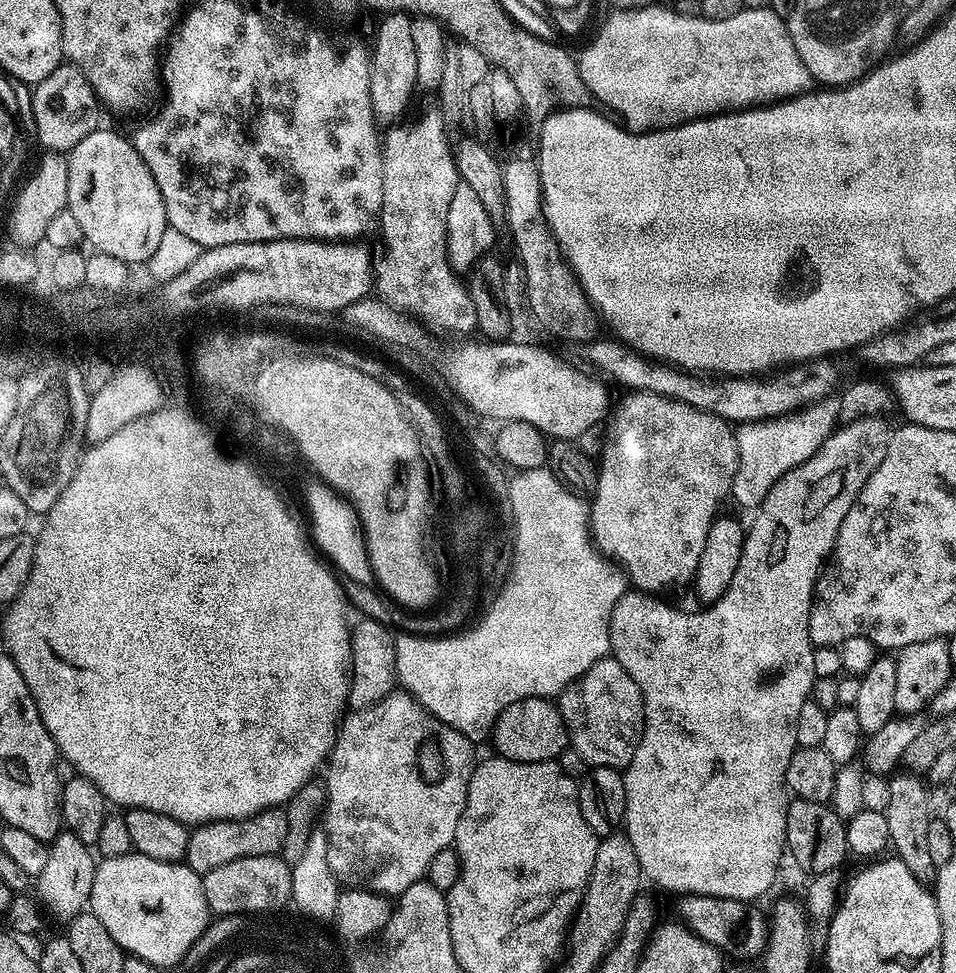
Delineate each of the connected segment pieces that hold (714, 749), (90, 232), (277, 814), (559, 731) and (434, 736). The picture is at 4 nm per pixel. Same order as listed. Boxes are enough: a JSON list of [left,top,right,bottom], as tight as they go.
[[610,416,893,902],[66,126,169,265],[183,808,286,877],[490,696,570,762],[322,690,478,898]]

